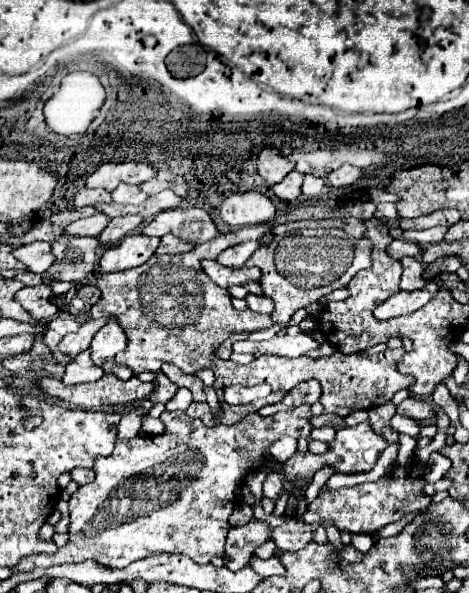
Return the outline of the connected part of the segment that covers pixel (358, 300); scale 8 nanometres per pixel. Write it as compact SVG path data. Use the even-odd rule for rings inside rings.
M370 218L368 222L364 222L364 226L366 226L364 236L374 242L372 266L370 266L370 270L360 270L349 282L348 300L326 304L324 310L320 312L320 318L318 318L320 328L326 334L328 342L332 342L336 346L336 350L340 350L344 354L362 352L374 344L388 342L388 338L392 338L392 336L404 336L404 334L408 334L408 330L412 330L412 322L392 322L392 320L384 322L384 320L376 320L372 314L372 310L378 304L382 304L386 298L390 298L390 294L398 292L402 266L398 260L394 260L386 254L386 246L392 242L388 228L378 218ZM374 268L378 268L380 272L374 272Z

